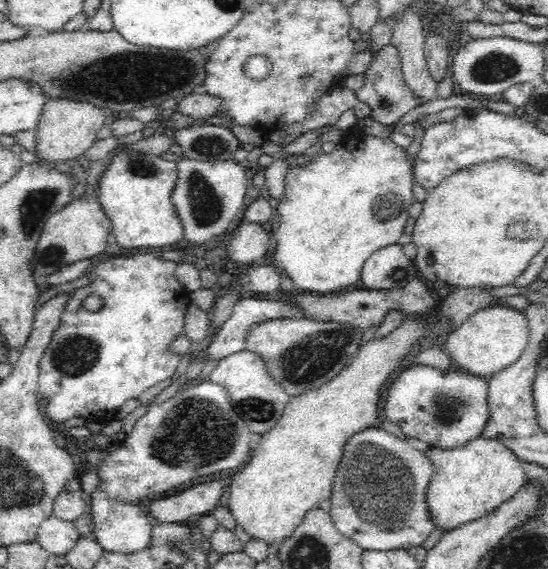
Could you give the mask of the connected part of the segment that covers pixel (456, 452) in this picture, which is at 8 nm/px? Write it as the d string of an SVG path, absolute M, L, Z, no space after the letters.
M473 438L465 446L449 450L430 447L425 454L433 464L433 475L426 488L426 509L429 510L433 528L440 529L442 534L498 509L527 480L521 461L506 446L494 439Z

